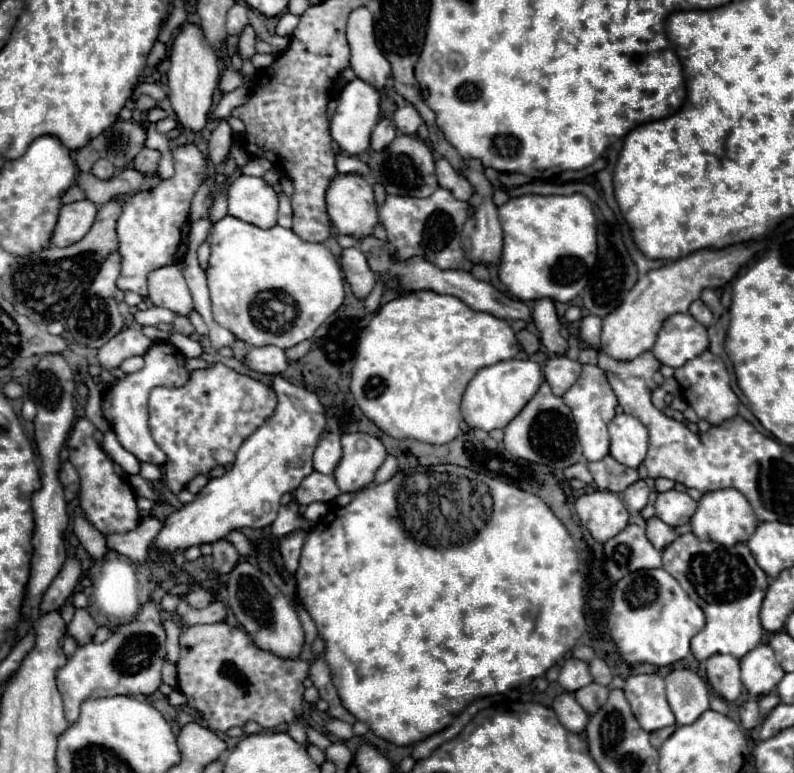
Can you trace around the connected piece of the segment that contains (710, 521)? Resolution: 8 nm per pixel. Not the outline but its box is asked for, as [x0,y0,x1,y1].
[691,489,759,545]

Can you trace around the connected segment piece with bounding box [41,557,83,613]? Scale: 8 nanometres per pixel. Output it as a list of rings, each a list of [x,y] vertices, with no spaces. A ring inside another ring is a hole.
[[[67,557],[65,567],[61,569],[61,573],[55,577],[55,581],[51,583],[51,587],[47,589],[43,603],[41,603],[41,611],[55,611],[61,609],[65,605],[65,601],[69,599],[69,595],[75,591],[79,577],[81,577],[81,559],[77,557]]]

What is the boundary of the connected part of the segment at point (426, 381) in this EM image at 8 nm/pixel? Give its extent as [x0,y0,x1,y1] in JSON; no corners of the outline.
[351,291,519,445]

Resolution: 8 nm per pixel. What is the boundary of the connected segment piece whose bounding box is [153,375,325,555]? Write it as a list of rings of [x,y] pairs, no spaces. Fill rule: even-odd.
[[[279,375],[273,377],[273,391],[279,399],[275,417],[241,445],[233,467],[225,475],[211,479],[191,503],[165,519],[163,529],[153,541],[157,551],[175,555],[195,545],[215,543],[233,529],[269,527],[277,517],[281,497],[295,491],[313,473],[313,451],[325,427],[325,409],[315,393]]]

